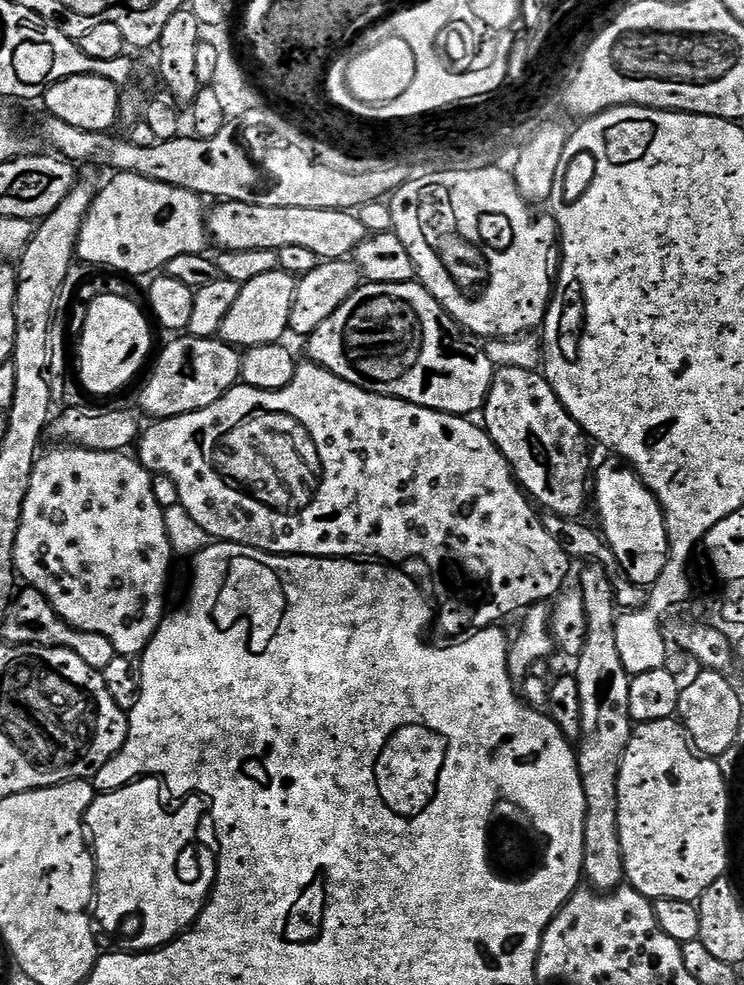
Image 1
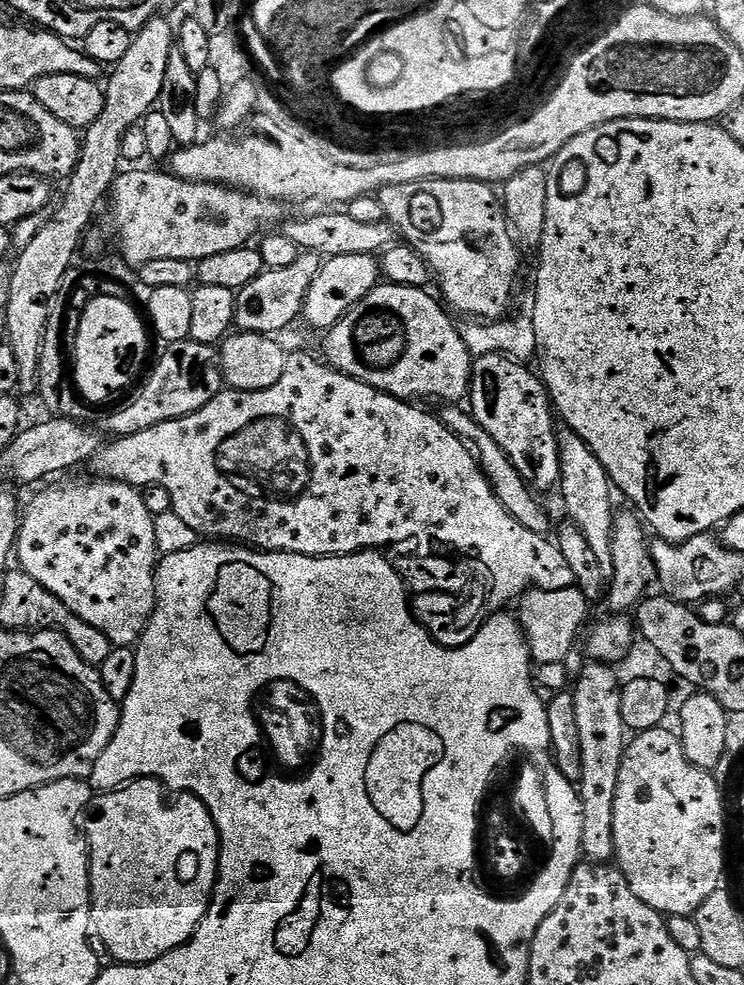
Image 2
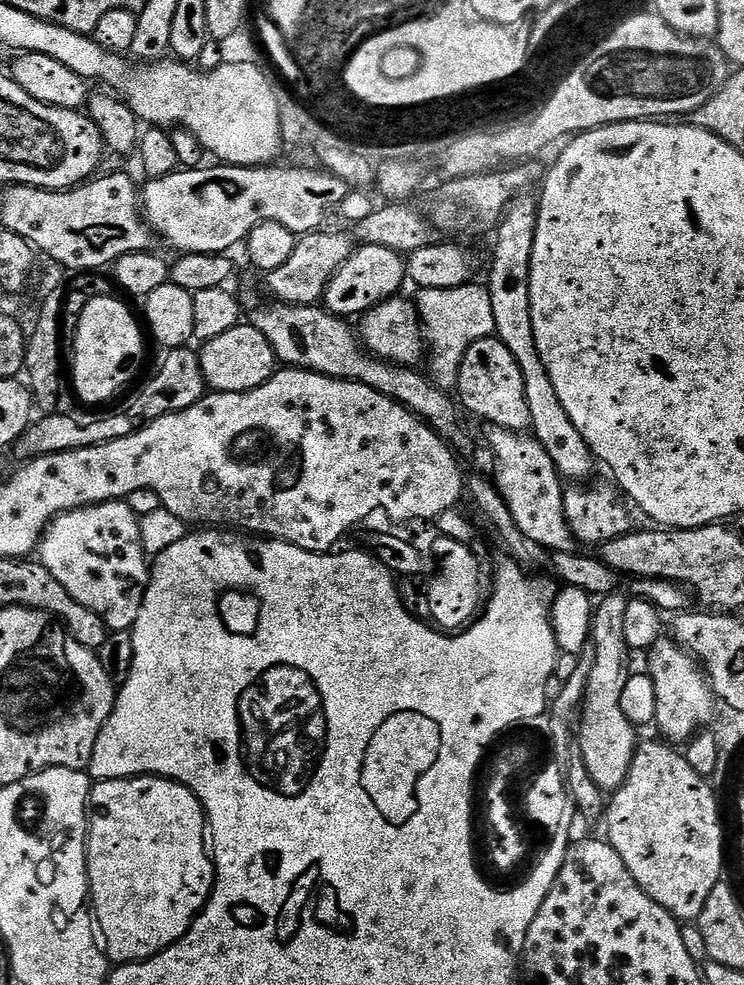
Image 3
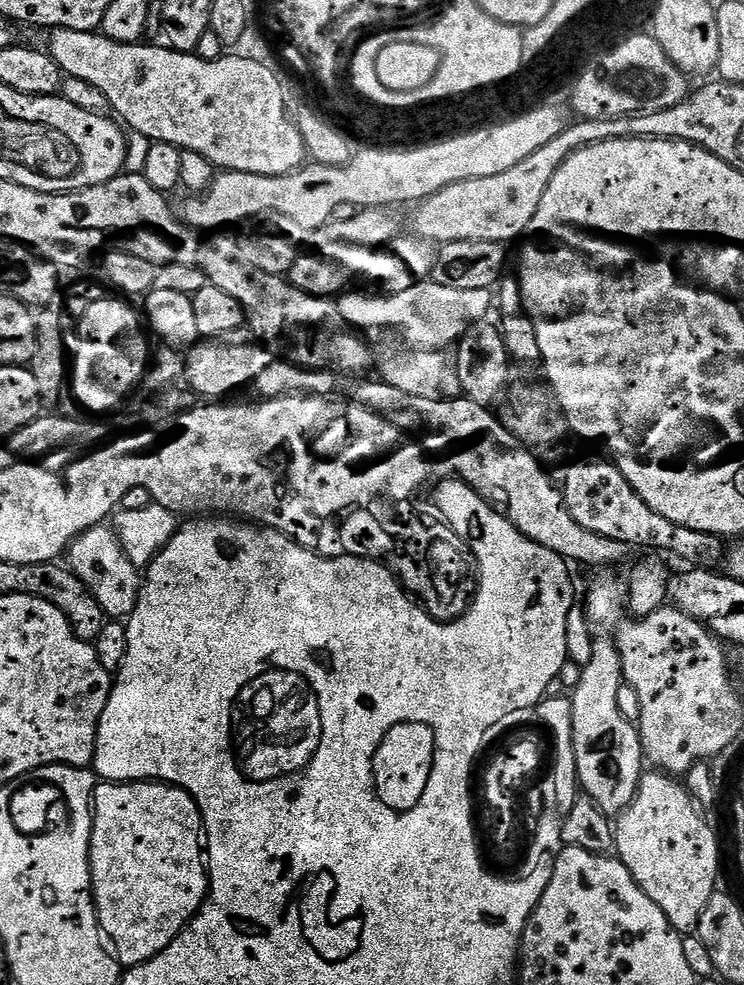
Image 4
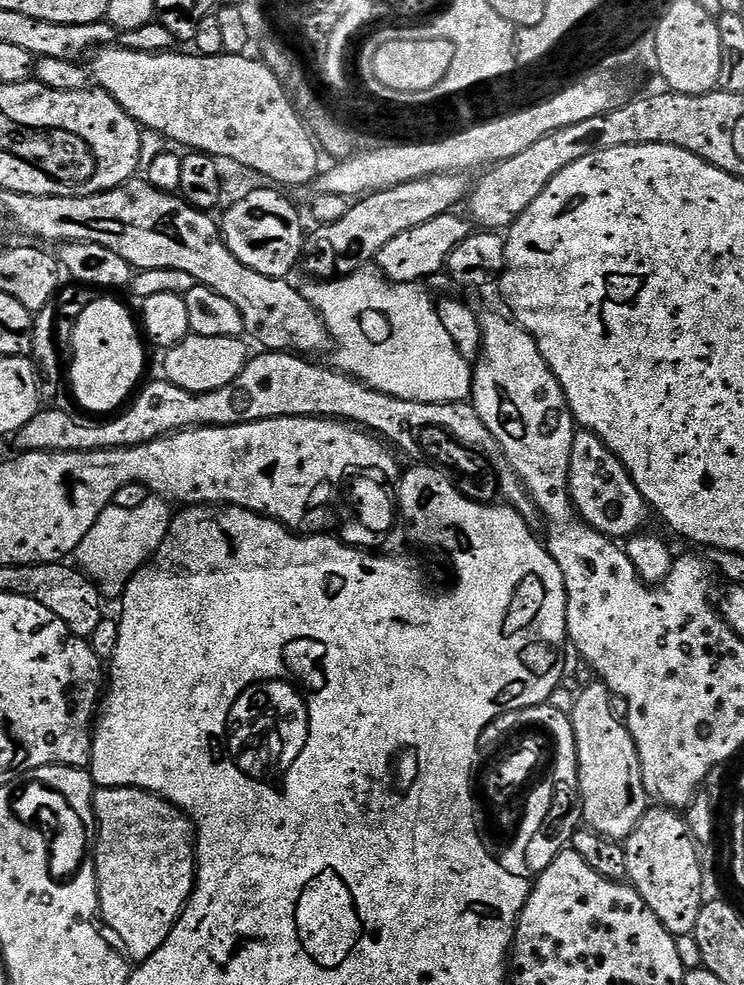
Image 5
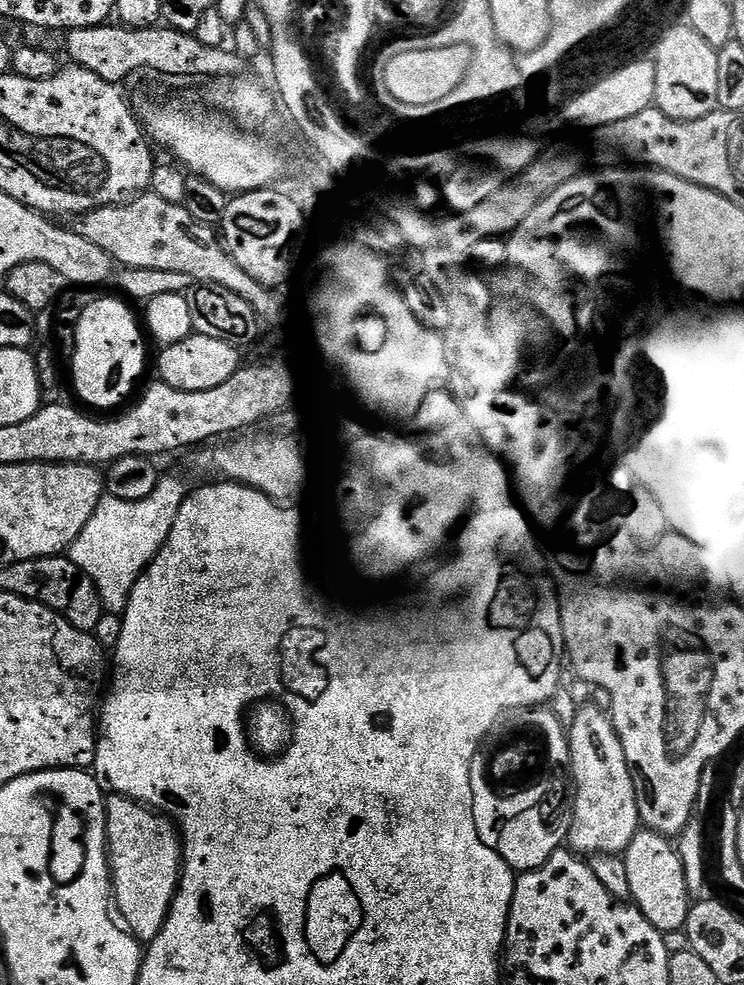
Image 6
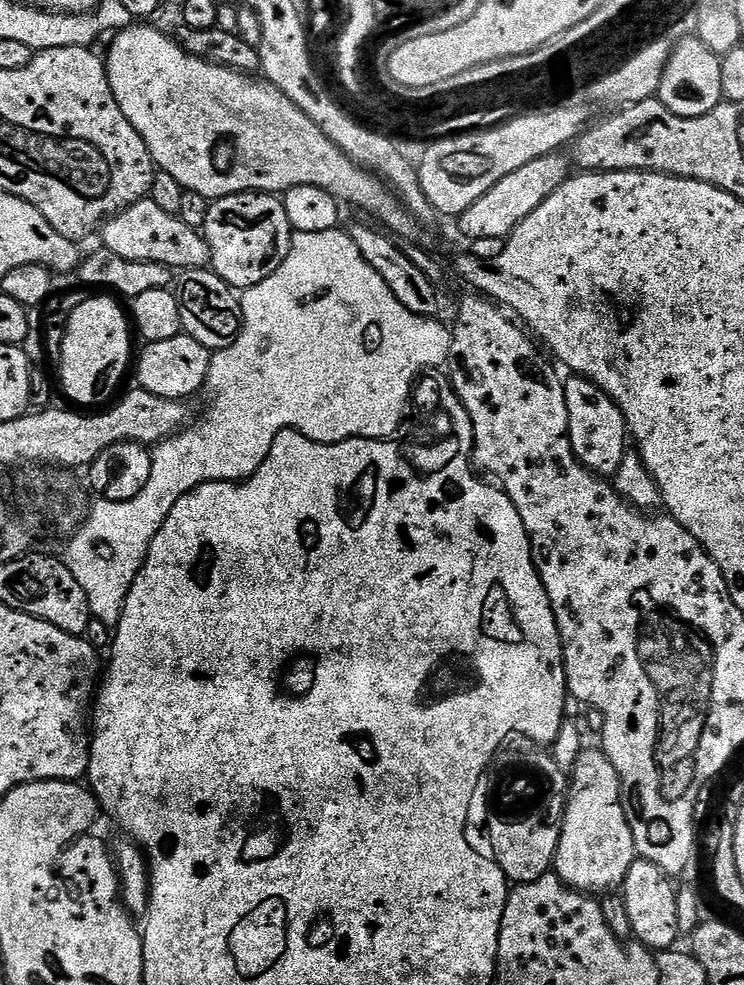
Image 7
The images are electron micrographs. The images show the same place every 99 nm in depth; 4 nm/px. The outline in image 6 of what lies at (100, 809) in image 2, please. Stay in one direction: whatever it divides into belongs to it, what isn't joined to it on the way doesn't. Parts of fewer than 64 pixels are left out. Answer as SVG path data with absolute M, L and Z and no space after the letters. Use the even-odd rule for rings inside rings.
M112 798L107 801L104 813L104 839L108 846L108 871L112 881L114 908L120 911L123 927L137 941L150 942L158 938L168 917L172 899L182 875L182 841L179 831L165 817L147 809L135 800Z

